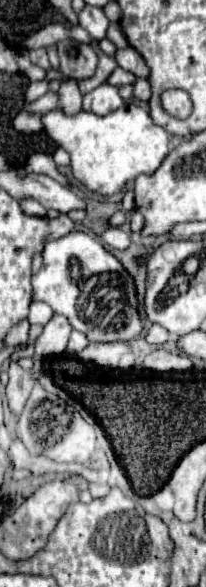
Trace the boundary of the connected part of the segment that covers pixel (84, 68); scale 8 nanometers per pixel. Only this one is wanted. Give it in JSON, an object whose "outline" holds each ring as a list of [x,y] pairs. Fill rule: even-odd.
{"outline":[[[66,39],[58,43],[60,53],[60,71],[72,79],[90,79],[96,73],[98,57],[90,45]],[[74,45],[74,55],[72,55]]]}

